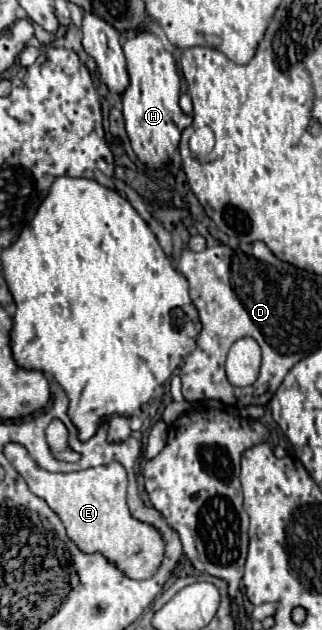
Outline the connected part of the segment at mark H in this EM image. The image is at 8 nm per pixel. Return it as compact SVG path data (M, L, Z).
M151 30L123 32L121 46L127 58L129 74L129 86L121 92L127 136L141 162L151 168L161 168L171 160L171 154L179 146L181 132L193 122L191 116L183 114L179 108L181 78L177 74L175 58L165 50L159 36Z

